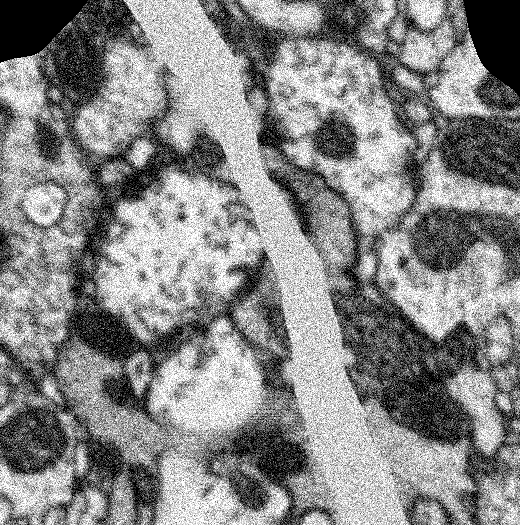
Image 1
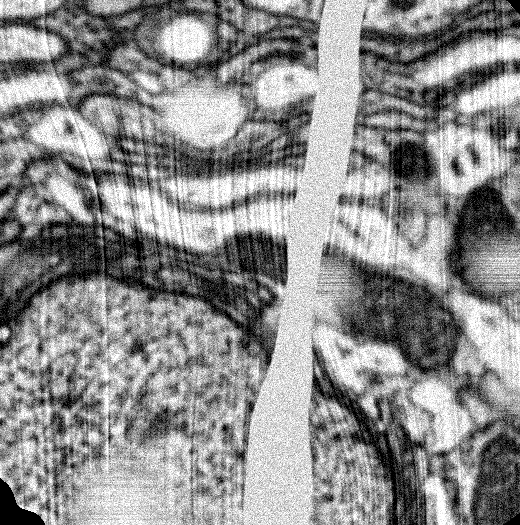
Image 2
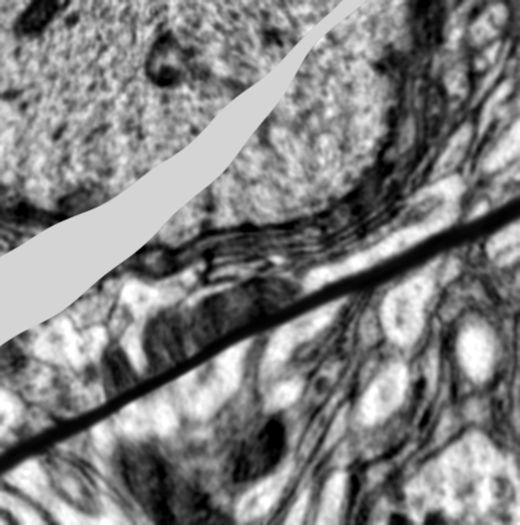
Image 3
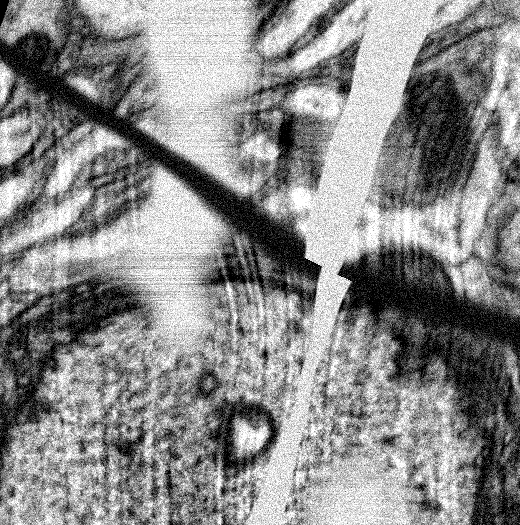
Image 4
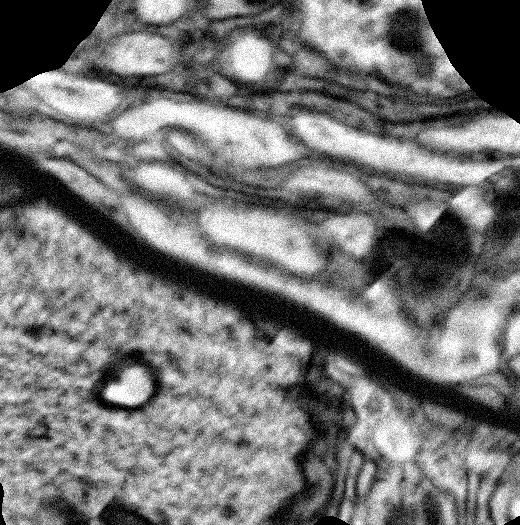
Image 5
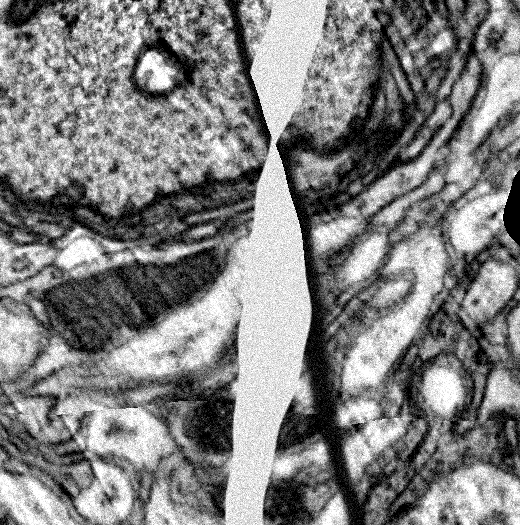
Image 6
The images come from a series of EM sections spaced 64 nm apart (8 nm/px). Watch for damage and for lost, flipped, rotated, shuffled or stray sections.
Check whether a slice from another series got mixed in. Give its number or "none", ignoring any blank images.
1

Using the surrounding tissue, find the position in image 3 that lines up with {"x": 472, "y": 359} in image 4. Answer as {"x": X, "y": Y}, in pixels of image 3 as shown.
{"x": 24, "y": 220}

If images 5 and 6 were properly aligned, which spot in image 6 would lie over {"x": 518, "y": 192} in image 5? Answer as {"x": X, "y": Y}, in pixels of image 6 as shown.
{"x": 289, "y": 507}

